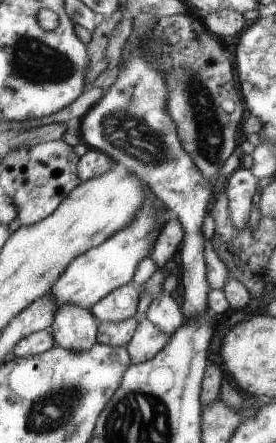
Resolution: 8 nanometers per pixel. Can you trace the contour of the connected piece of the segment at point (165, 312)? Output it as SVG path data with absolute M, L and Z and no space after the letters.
M162 291L155 294L145 313L145 319L155 325L158 331L171 336L183 322L183 313L174 299Z

